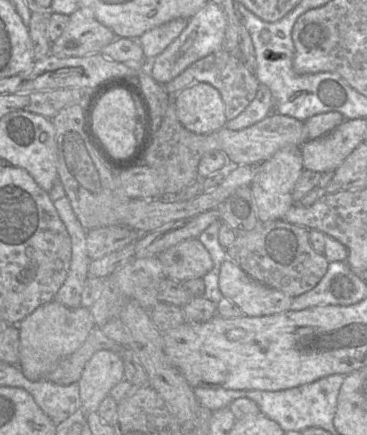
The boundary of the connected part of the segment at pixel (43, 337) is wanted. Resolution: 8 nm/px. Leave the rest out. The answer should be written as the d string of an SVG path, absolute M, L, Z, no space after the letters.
M52 300L36 308L19 324L19 367L30 381L38 381L53 371L65 357L78 350L95 327L89 308L69 308Z

